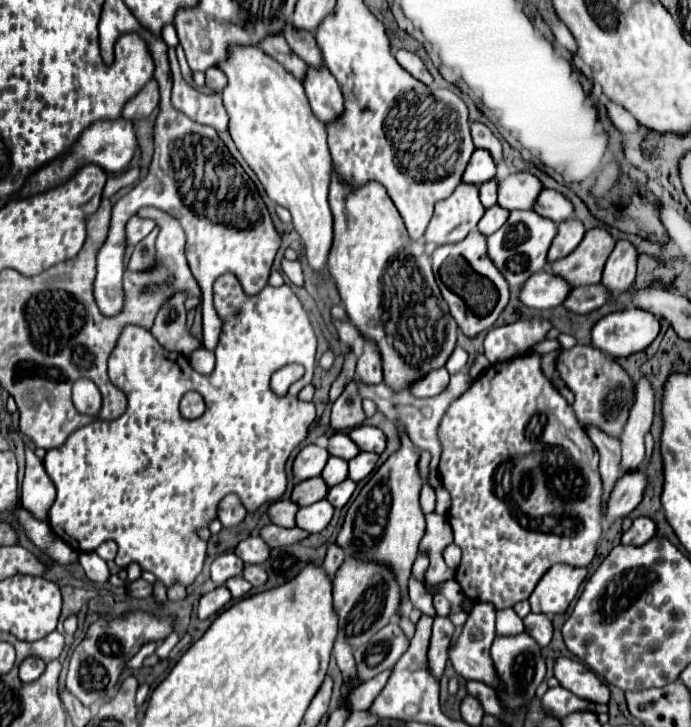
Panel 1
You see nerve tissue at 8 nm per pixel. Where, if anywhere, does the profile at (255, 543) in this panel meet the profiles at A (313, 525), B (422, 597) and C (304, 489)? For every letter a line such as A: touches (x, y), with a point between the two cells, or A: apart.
A: apart
B: apart
C: apart

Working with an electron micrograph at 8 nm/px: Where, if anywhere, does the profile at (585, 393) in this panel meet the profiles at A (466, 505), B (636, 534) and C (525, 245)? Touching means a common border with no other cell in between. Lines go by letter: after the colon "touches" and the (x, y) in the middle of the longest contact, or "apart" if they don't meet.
A: touches (575, 416)
B: apart
C: apart

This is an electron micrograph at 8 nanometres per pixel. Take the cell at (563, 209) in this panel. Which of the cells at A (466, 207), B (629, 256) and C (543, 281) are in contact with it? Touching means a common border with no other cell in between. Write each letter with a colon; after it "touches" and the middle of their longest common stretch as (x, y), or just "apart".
A: apart
B: apart
C: apart

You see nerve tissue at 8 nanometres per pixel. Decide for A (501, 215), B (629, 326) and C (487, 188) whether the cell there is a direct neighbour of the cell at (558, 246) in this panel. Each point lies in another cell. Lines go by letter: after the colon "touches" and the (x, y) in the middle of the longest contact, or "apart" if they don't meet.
A: apart
B: apart
C: apart

